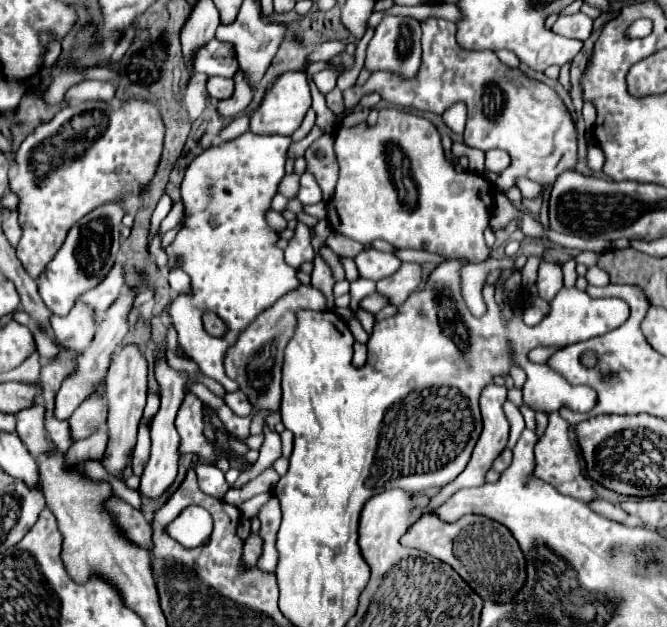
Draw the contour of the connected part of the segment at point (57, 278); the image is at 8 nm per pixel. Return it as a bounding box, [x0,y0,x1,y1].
[40,203,124,315]

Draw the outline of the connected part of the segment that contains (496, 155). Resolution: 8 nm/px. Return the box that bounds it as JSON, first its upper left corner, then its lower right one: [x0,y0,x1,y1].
[486,149,510,171]

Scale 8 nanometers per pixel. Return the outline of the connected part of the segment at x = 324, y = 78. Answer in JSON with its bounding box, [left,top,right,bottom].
[314,69,338,95]

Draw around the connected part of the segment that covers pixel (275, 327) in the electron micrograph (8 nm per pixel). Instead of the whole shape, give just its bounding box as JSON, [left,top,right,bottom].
[224,285,326,413]

